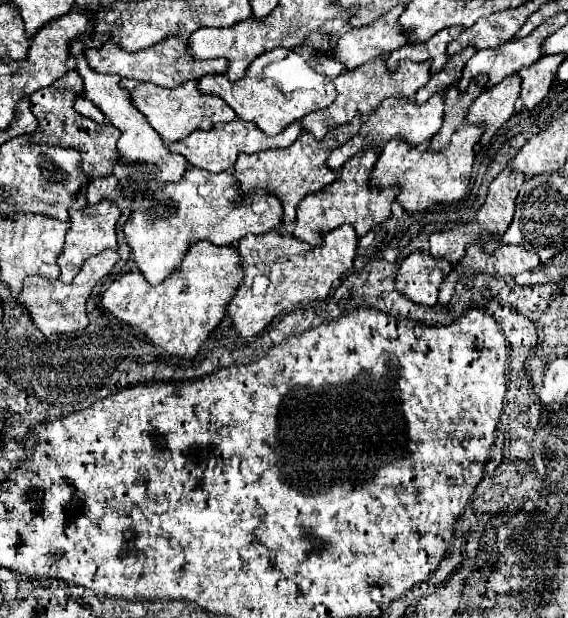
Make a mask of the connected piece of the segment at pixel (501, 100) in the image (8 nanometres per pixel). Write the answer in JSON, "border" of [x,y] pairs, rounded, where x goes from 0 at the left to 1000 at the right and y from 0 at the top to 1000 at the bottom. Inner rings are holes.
{"border":[[[901,120],[894,126],[887,126],[880,136],[873,139],[863,139],[856,142],[827,172],[824,178],[824,191],[820,197],[852,197],[856,201],[856,210],[852,210],[852,220],[849,220],[849,230],[863,230],[863,223],[873,217],[873,210],[905,184],[905,168],[915,155],[915,123],[912,120]]]}

